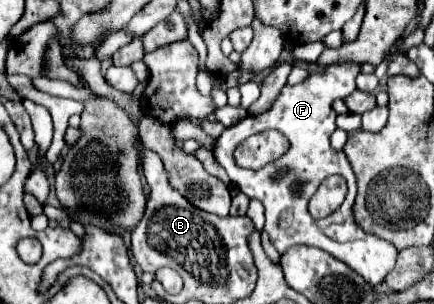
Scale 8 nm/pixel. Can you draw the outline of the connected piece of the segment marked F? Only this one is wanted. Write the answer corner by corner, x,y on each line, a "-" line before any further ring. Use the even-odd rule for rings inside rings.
343,63
343,65
329,65
325,71
315,71
309,75
299,85
285,85
279,93
279,97
273,101
273,105
261,113
261,115
247,115
239,123
227,127
221,137
217,139
213,147
213,155
217,163
227,171
229,179
233,185
239,187
241,193
247,197
259,199
265,205
265,227
263,231
269,235
271,243
283,255
289,247
293,245
311,245
319,247
339,261
347,263
351,269
355,269
367,283
377,285
381,283
389,271
393,271
395,261
397,261
397,249
393,243
377,237
363,233
363,229
357,227
353,219
353,201
357,195
357,179
355,173
345,157
343,151
335,151
330,144
330,137
337,129
335,117
337,113
333,111
331,103
339,97
347,97
349,93
355,91
355,77
359,75
359,65
357,63
-
265,129
279,129
287,139
289,139
289,151
279,157
277,161
267,163
259,171
249,171
241,169
233,161
233,151
235,147
245,141
247,137
261,133
-
279,169
285,169
283,179
275,179
275,173
-
329,175
341,175
347,181
347,199
345,203
325,219
313,219
307,211
307,203
311,195
317,191
321,181

